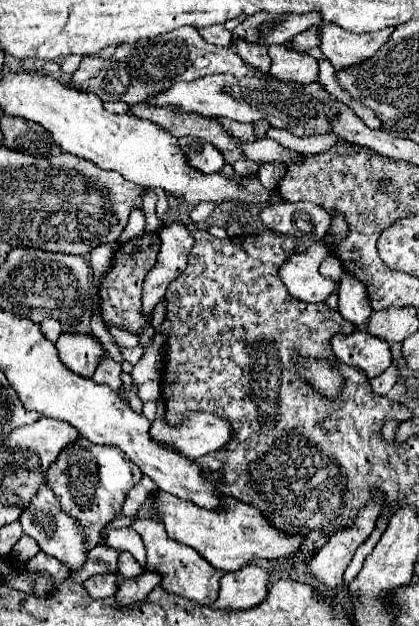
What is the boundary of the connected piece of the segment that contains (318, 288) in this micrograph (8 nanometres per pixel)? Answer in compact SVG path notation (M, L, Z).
M315 242L307 252L293 254L287 264L281 266L279 276L287 286L289 294L303 302L325 302L331 294L339 292L339 284L319 274L319 264L329 256L329 250Z

